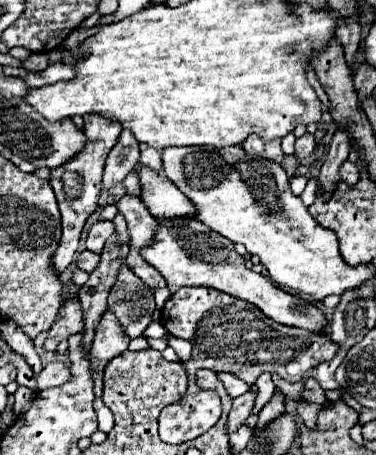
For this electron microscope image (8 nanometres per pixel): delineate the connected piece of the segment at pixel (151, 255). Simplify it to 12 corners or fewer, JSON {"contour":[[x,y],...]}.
{"contour":[[191,218],[159,222],[141,256],[171,294],[207,286],[267,318],[323,334],[327,318],[245,266]]}

